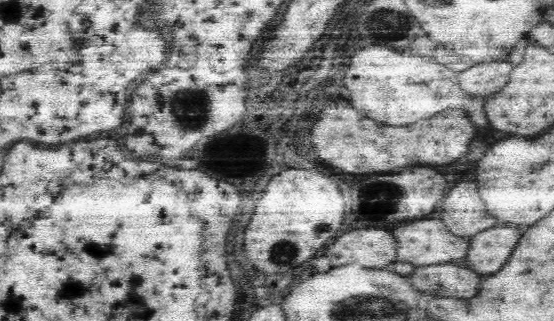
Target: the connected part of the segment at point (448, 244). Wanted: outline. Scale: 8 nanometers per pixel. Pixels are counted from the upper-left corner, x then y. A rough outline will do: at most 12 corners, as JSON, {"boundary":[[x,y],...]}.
{"boundary":[[441,220],[397,226],[397,260],[459,263],[467,240]]}

